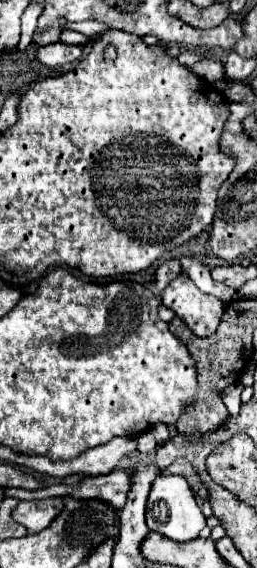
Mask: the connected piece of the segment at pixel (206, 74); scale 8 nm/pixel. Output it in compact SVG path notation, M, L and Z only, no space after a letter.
M212 59L197 62L192 66L191 72L199 78L206 79L210 84L223 79L225 76L224 65L222 66L221 62Z

